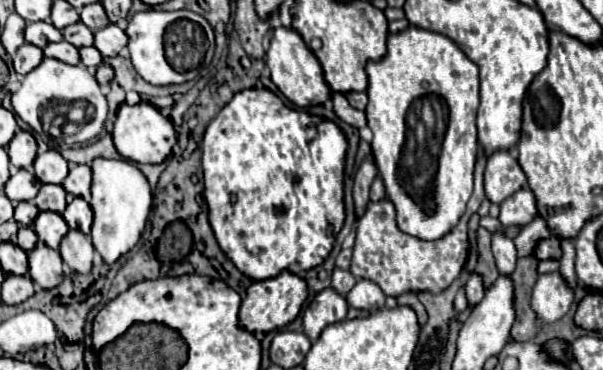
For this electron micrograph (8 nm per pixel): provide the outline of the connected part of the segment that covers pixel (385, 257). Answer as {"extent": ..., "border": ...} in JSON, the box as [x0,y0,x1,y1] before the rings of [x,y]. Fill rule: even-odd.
{"extent":[350,152,486,298],"border":[[[480,152],[478,162],[476,162],[474,194],[468,202],[468,208],[464,216],[460,218],[458,226],[436,242],[422,242],[418,238],[412,238],[400,232],[396,226],[396,210],[390,200],[370,202],[366,208],[366,214],[358,220],[358,228],[356,228],[358,236],[354,244],[350,272],[356,278],[364,278],[378,284],[386,296],[394,296],[394,298],[406,292],[426,290],[432,294],[440,294],[442,290],[446,290],[454,282],[454,278],[460,274],[468,258],[468,220],[478,210],[480,202],[484,200],[484,186],[482,186],[484,166],[486,166],[486,156]]]}

